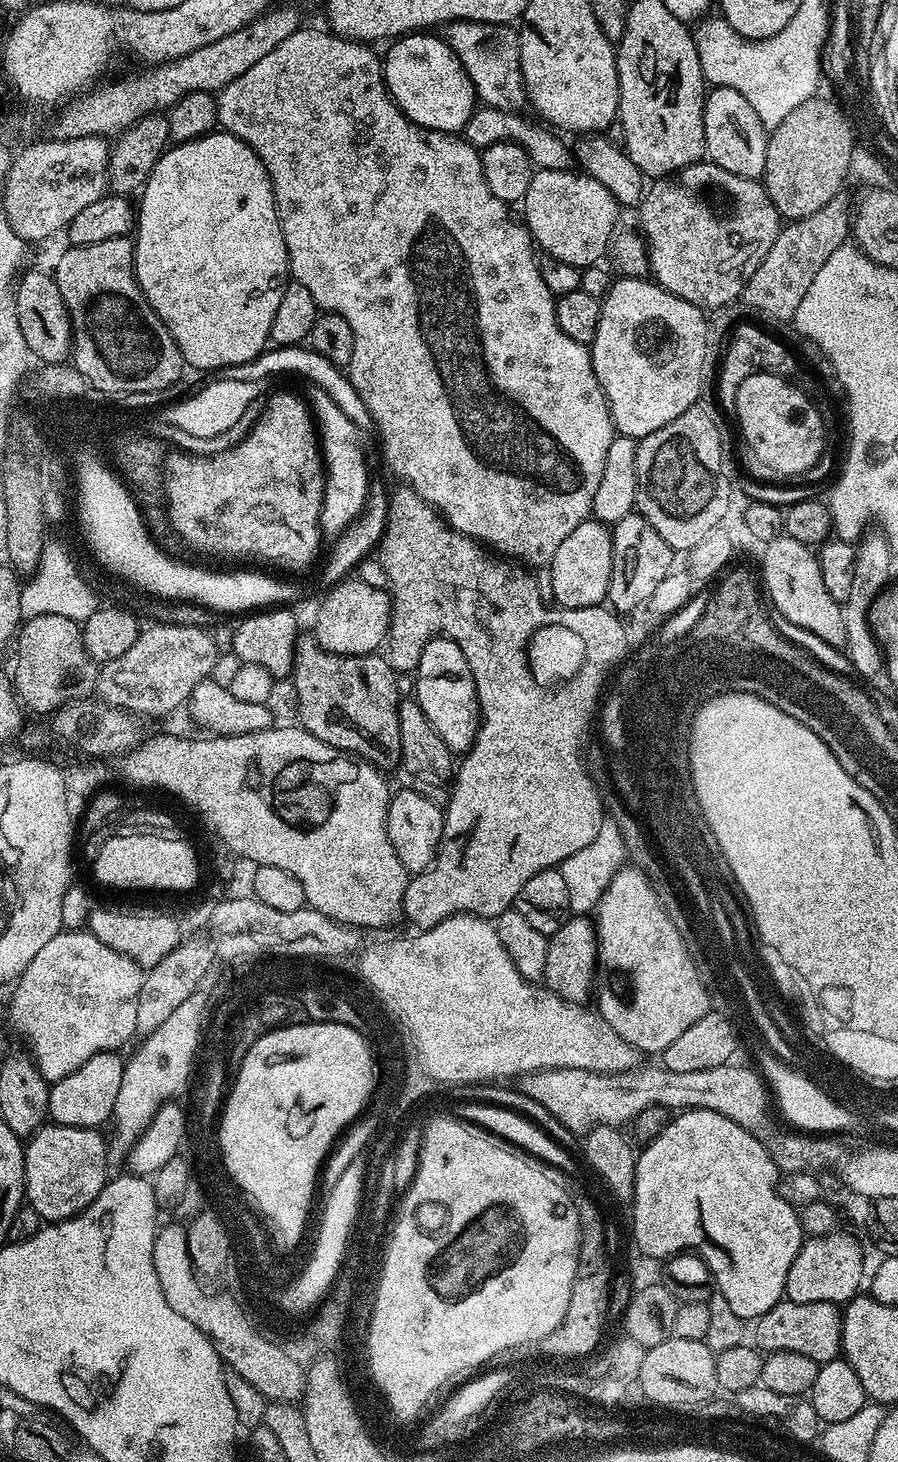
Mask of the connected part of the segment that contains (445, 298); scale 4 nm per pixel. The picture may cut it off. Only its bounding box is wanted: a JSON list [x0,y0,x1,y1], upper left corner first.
[216,27,614,565]

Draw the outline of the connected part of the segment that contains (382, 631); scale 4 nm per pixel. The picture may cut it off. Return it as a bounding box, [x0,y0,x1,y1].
[314,578,392,656]

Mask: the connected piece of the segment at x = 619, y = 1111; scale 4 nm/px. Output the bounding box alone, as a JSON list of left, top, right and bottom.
[518,1062,841,1174]

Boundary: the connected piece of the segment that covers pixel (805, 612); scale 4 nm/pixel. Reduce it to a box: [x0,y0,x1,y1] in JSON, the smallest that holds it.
[759,534,849,649]

